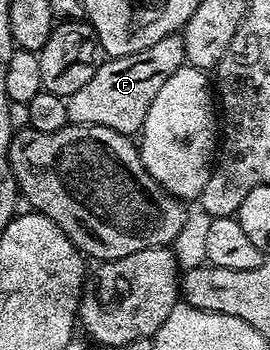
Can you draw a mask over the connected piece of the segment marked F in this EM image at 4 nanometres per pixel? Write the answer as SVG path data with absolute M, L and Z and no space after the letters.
M181 34L159 38L155 46L147 46L147 50L139 50L130 56L106 59L95 70L91 82L65 100L69 123L107 126L126 134L140 133L147 110L151 110L151 102L155 102L155 94L159 94L163 82L185 63L185 37Z

